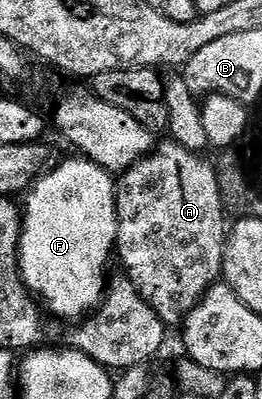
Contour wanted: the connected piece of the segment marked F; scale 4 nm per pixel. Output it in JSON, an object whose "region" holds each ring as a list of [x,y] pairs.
{"region":[[[67,158],[59,167],[48,169],[26,191],[27,207],[21,210],[19,231],[19,275],[23,284],[40,303],[45,304],[59,318],[82,320],[102,303],[107,283],[107,265],[117,250],[119,241],[119,217],[115,207],[117,182],[107,171],[90,158]]]}

